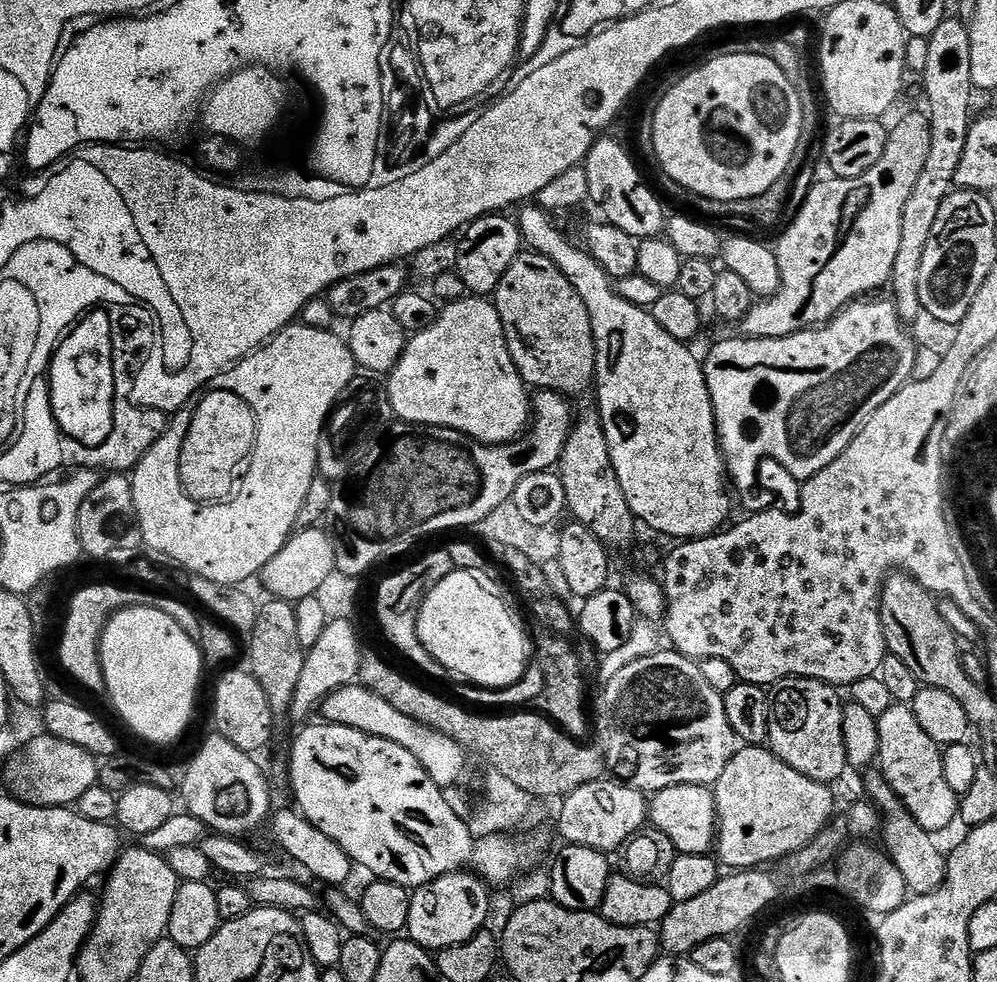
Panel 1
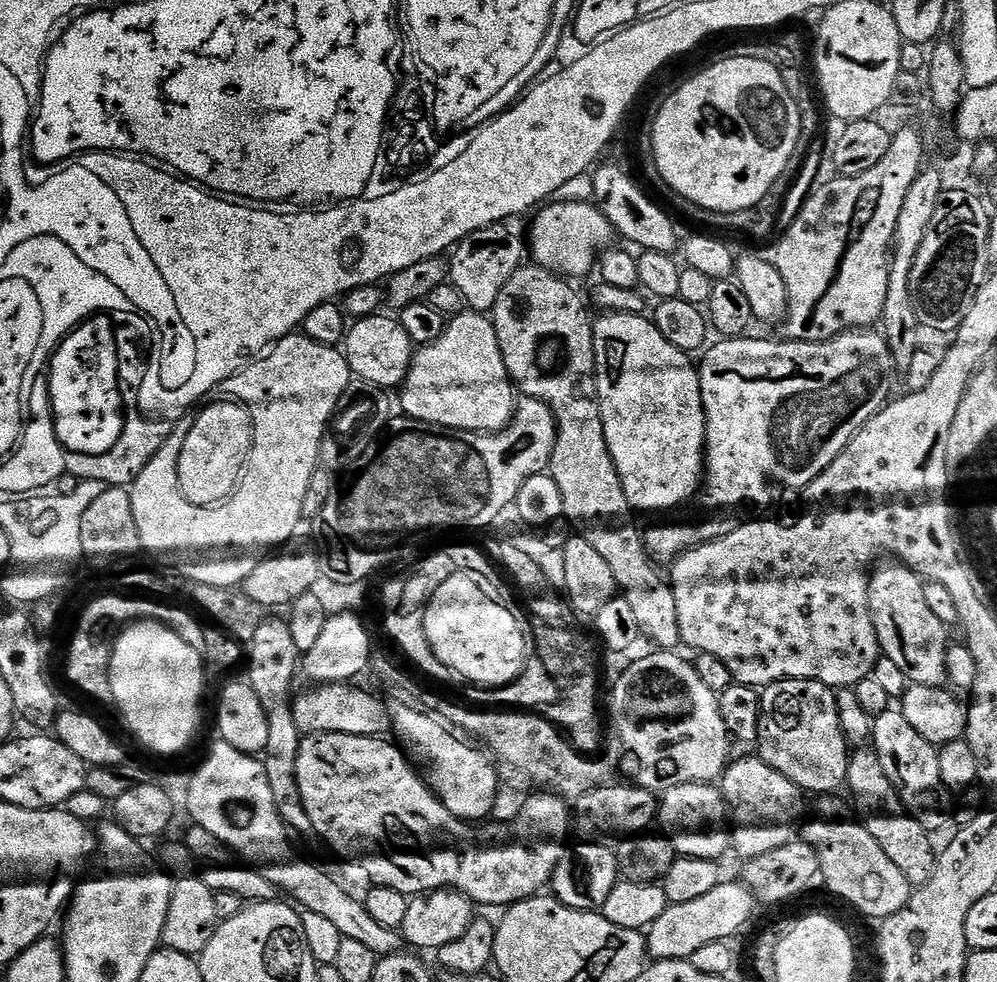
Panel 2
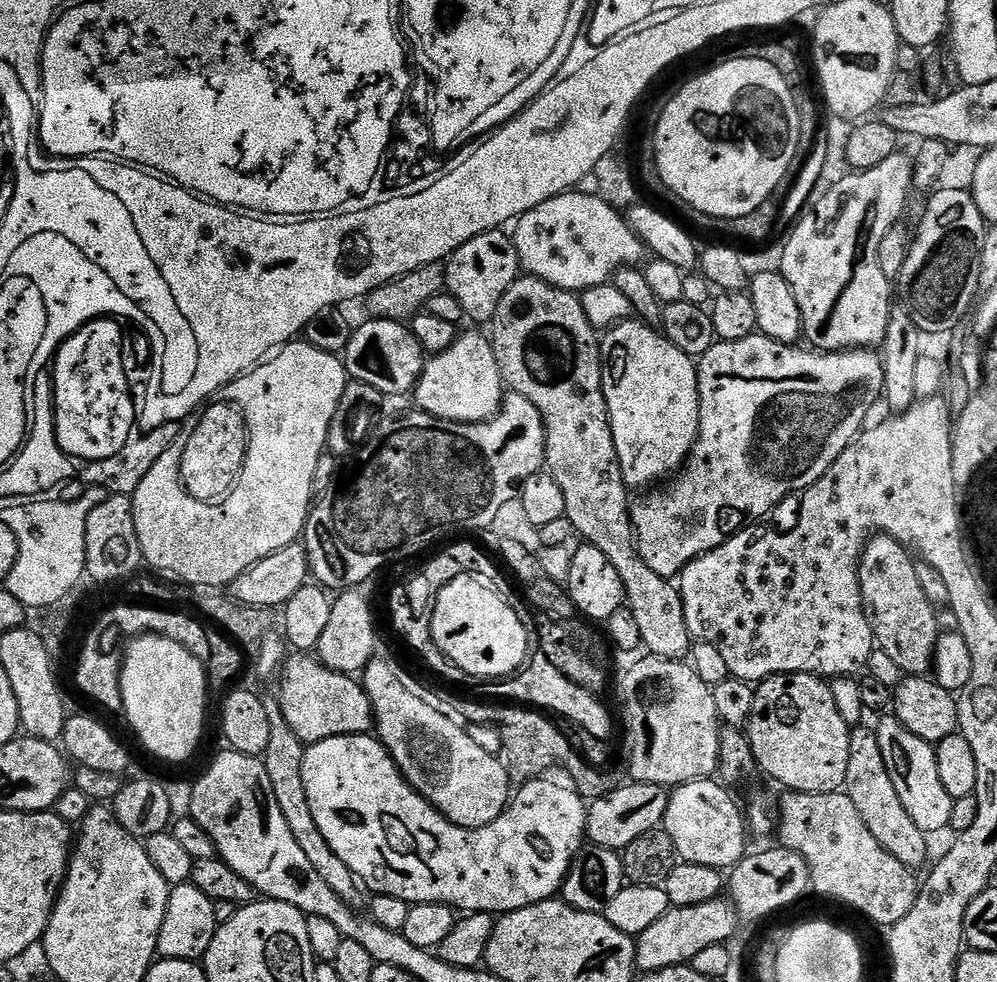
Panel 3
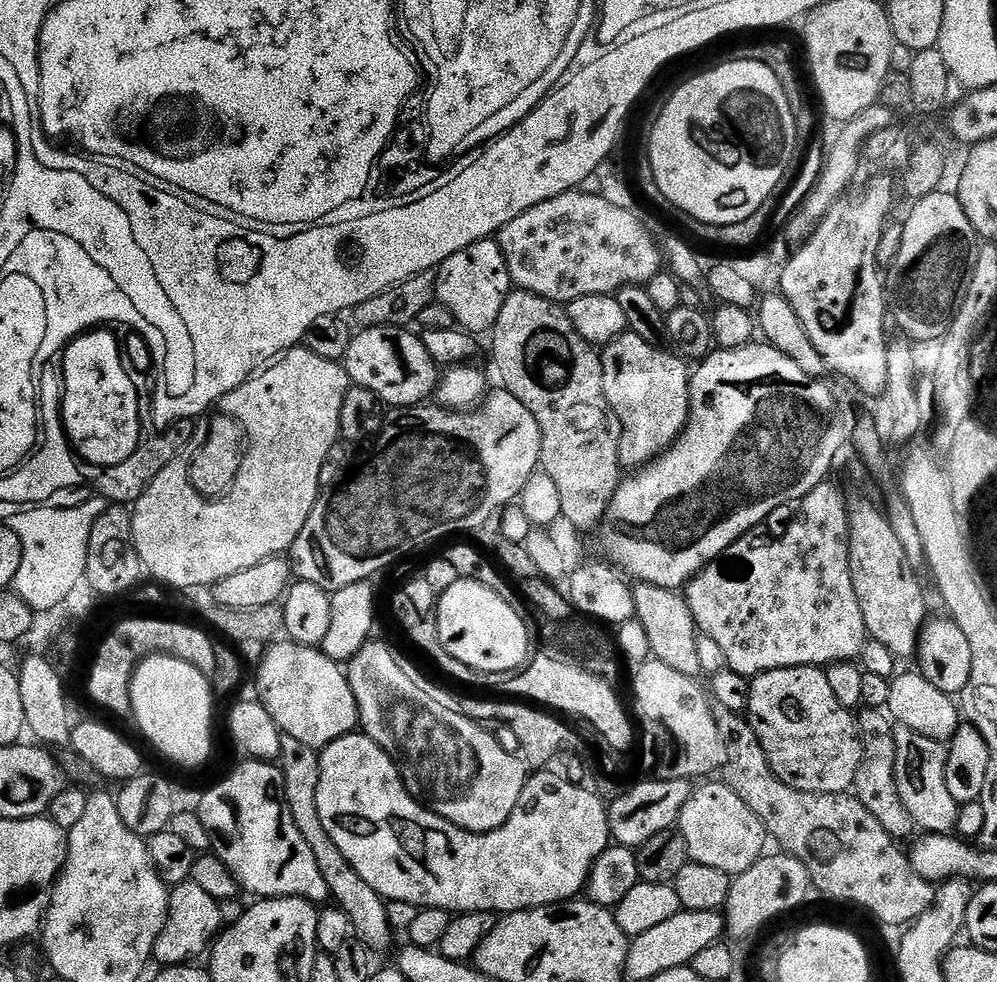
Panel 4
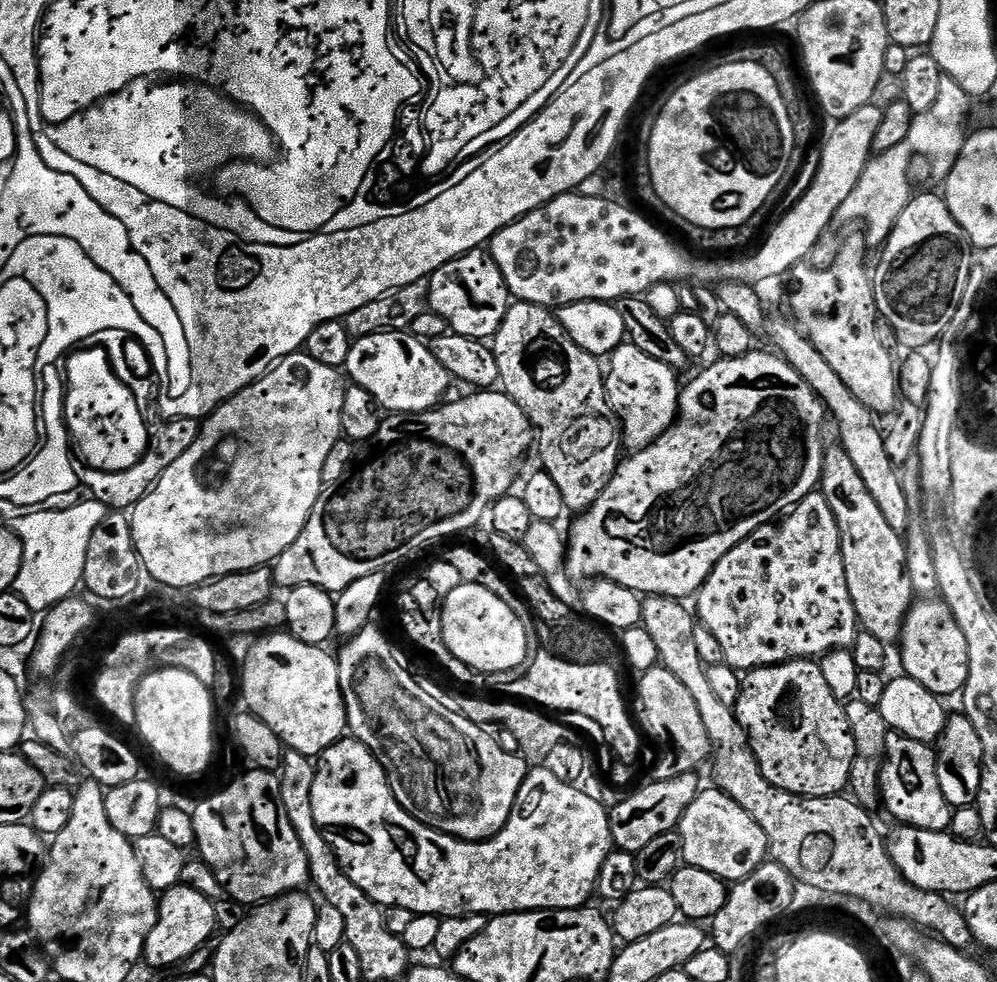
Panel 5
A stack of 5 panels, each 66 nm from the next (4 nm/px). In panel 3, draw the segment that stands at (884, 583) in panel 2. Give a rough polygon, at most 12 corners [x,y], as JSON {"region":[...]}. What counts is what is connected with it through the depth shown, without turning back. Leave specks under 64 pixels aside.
{"region":[[873,535],[860,597],[901,673],[933,667],[942,627],[913,553]]}

